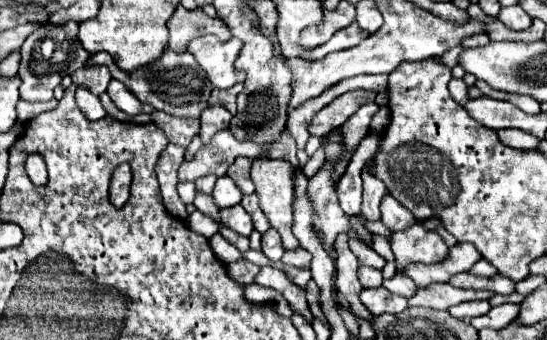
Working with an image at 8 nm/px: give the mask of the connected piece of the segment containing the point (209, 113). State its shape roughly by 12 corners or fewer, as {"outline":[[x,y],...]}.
{"outline":[[222,105],[208,107],[200,117],[202,143],[228,129],[230,111]]}

